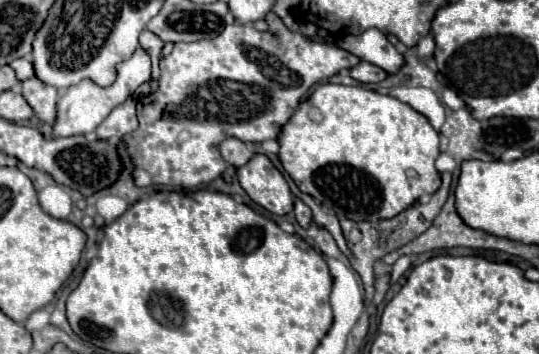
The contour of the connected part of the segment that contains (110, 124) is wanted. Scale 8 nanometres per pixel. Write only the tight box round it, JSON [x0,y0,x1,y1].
[97,98,137,140]

